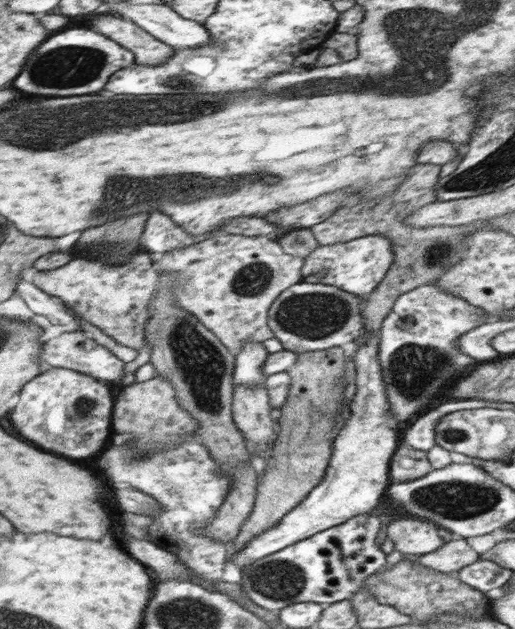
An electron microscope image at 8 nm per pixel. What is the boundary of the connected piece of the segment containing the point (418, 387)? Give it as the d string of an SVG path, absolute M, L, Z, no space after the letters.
M432 284L416 287L396 299L379 330L379 353L389 410L395 412L397 422L409 421L449 385L447 379L459 377L465 365L477 363L459 351L457 340L485 321L481 307Z

